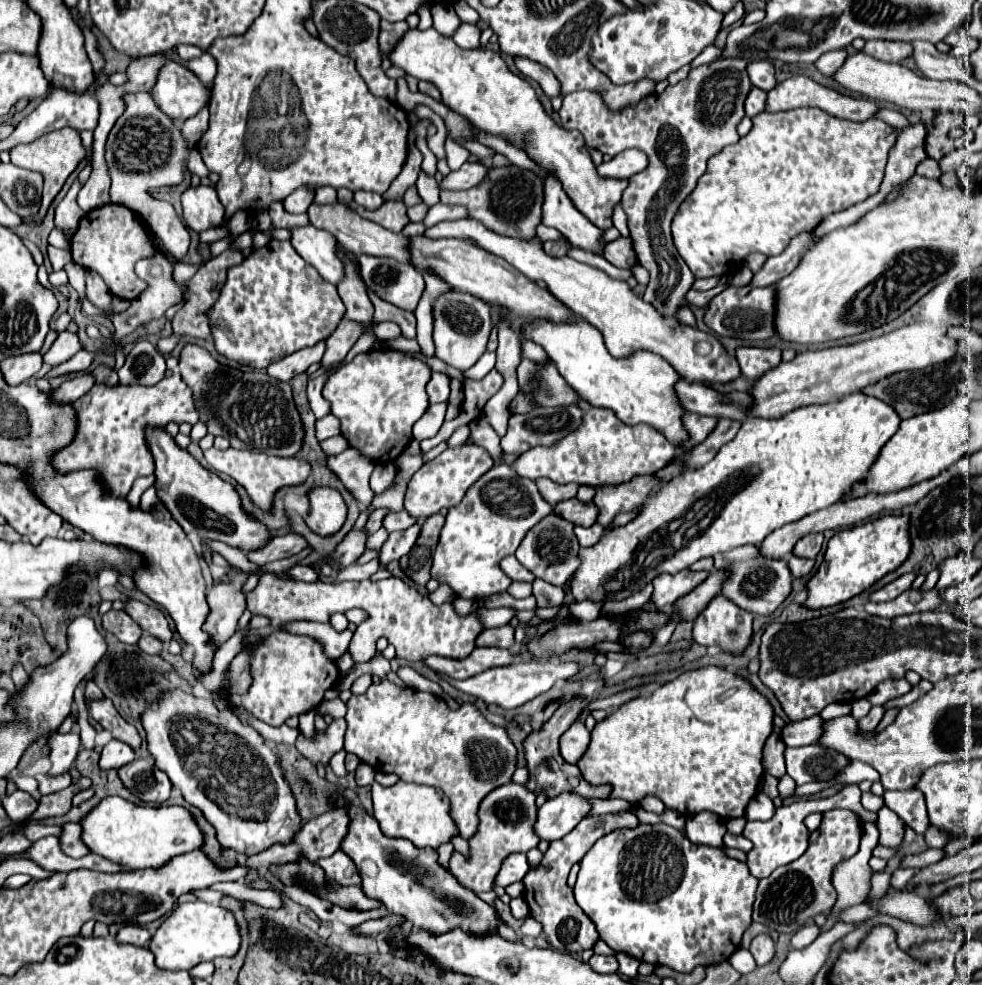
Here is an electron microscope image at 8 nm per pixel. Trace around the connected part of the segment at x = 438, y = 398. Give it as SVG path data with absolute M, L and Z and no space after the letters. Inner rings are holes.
M433 371L431 373L431 379L427 383L427 395L429 395L429 404L435 404L442 402L442 397L446 397L446 393L449 393L449 387L447 387L447 376Z

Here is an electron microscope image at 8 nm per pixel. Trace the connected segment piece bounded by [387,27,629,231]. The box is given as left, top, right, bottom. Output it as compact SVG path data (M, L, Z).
M415 27L415 29L407 29L405 31L405 35L395 43L391 53L387 55L387 59L391 61L393 67L403 69L407 75L411 75L411 77L415 77L419 81L433 83L439 89L443 103L449 105L453 111L465 115L477 129L481 129L485 133L491 133L491 135L505 135L513 145L521 147L535 163L539 163L543 169L553 171L557 175L557 179L561 181L565 193L573 201L573 205L589 221L593 221L599 229L605 231L605 229L613 227L613 219L611 219L613 207L621 201L621 195L623 195L623 191L625 191L625 187L629 183L625 179L605 179L605 177L599 177L595 173L595 165L593 165L589 153L585 153L587 149L585 149L581 133L561 129L545 113L545 109L539 103L533 87L527 81L523 81L519 75L511 73L499 53L489 51L489 49L461 49L459 45L455 45L455 41L451 37L445 37L445 35L437 33L435 27L429 27L425 31Z

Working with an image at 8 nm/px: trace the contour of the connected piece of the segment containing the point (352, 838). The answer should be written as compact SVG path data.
M351 805L349 807L349 815L351 815L351 823L349 823L349 831L341 843L341 849L347 851L347 855L353 859L353 863L359 869L359 875L363 879L361 887L363 893L371 899L377 899L383 903L383 907L389 913L401 915L405 917L405 921L411 923L413 929L421 929L427 933L447 933L449 929L463 929L469 935L495 935L497 927L501 923L495 907L491 907L489 903L481 901L471 889L463 887L449 869L445 869L443 865L439 865L437 861L437 851L431 847L415 847L411 845L411 841L407 839L391 839L385 837L383 831L379 829L379 823L375 821L375 817L367 815L361 807Z

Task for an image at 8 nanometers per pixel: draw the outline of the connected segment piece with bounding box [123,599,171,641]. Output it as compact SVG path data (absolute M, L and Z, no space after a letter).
M125 599L123 605L125 605L125 613L131 615L139 623L139 627L143 631L147 631L153 637L159 637L163 641L171 639L167 619L165 619L165 615L163 615L163 611L159 607L153 607L153 605L135 601L135 599Z

